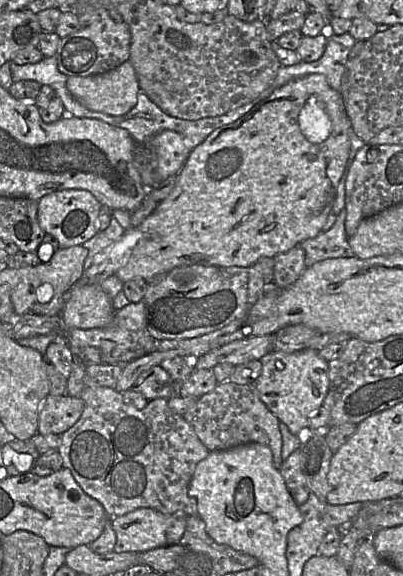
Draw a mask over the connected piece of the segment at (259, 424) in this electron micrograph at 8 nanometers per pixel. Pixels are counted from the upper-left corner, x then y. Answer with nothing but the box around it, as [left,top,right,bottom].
[182,381,283,470]

